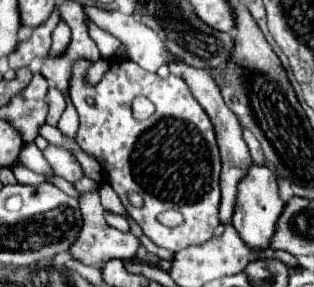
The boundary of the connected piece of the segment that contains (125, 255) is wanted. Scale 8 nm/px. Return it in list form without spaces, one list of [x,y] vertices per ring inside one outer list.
[[[84,193],[80,207],[84,207],[84,227],[78,235],[78,239],[74,241],[74,245],[70,247],[70,255],[72,259],[84,263],[84,265],[98,265],[100,261],[108,261],[112,257],[116,259],[130,259],[134,257],[140,241],[132,235],[132,233],[122,233],[114,227],[110,227],[104,219],[104,209],[100,205],[100,195],[98,193]]]

